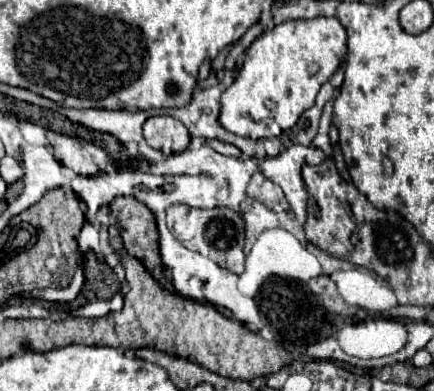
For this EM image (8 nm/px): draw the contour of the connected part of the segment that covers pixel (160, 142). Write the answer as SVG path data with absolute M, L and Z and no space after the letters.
M169 115L149 117L143 123L143 137L153 149L165 155L181 153L191 141L189 133L185 131L185 125Z

